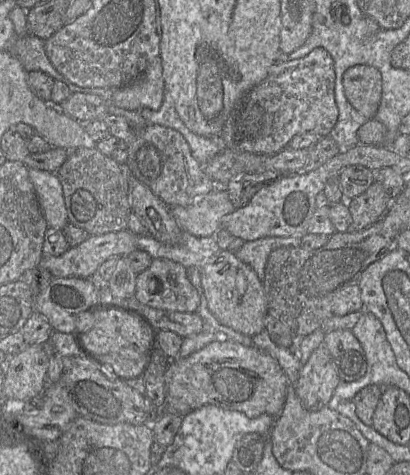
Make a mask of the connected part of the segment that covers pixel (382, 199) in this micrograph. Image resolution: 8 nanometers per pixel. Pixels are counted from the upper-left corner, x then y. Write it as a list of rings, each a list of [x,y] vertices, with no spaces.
[[[374,182],[364,193],[347,201],[352,217],[348,232],[359,232],[382,218],[393,199],[379,182]]]

